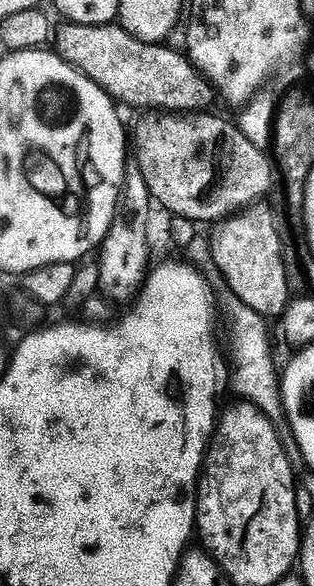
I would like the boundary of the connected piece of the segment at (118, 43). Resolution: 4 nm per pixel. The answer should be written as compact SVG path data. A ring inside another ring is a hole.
M62 23L56 29L58 56L74 69L79 69L85 77L92 79L92 83L101 87L115 102L146 109L142 111L169 111L174 115L209 110L216 94L215 86L185 52L177 53L166 47L162 43L149 45L147 41L136 39L118 23Z

